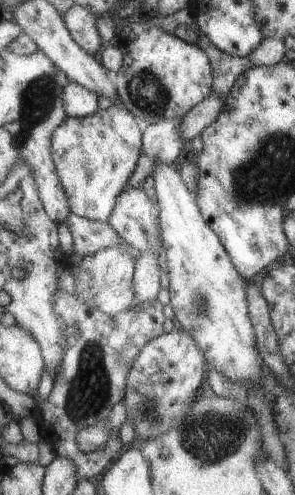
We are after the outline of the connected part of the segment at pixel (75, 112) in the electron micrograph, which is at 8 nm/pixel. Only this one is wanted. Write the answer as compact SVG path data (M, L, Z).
M72 82L65 86L60 103L65 106L68 117L84 118L100 110L99 98L95 92Z

